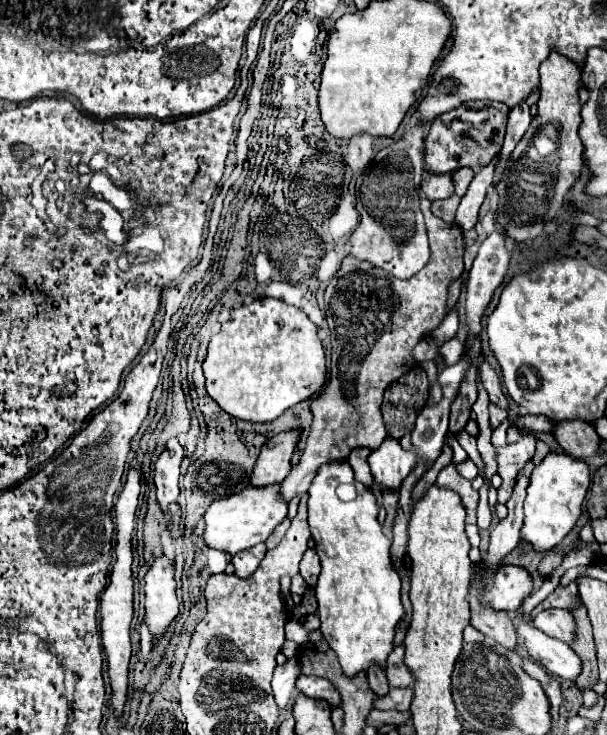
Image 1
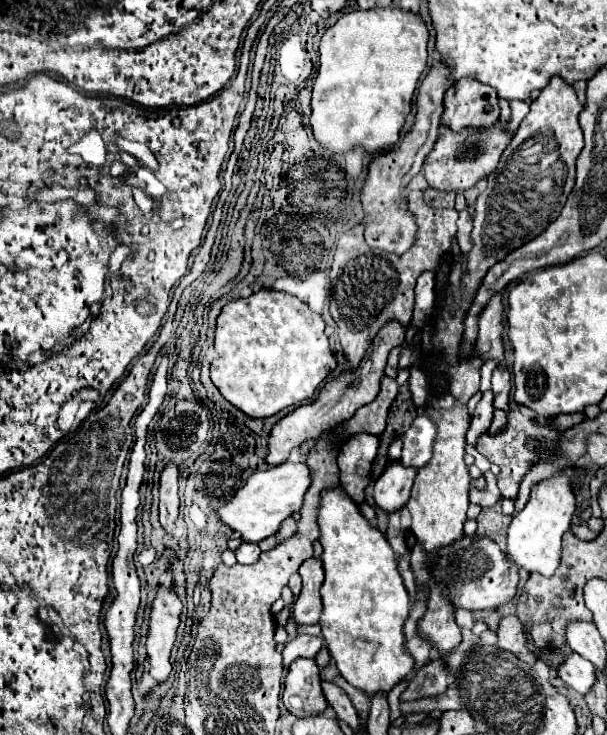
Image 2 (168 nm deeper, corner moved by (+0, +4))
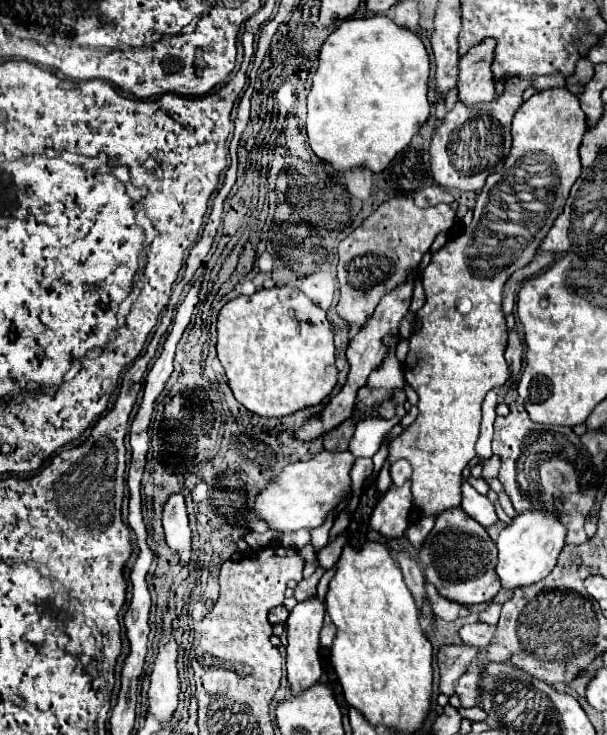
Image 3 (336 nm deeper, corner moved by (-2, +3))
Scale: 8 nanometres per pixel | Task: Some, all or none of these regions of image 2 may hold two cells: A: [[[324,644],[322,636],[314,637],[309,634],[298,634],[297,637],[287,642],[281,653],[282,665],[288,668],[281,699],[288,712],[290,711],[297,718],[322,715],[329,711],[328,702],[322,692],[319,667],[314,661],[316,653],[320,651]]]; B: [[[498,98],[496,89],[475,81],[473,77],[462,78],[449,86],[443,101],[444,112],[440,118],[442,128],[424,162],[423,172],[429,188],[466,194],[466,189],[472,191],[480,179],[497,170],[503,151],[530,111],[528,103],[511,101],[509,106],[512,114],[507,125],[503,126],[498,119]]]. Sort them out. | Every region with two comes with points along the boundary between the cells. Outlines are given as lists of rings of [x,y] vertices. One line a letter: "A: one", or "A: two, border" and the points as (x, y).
A: two, border (313, 660), (311, 658), (297, 658), (289, 665), (289, 668)
B: two, border (498, 121), (487, 128), (469, 127), (457, 132), (442, 127)

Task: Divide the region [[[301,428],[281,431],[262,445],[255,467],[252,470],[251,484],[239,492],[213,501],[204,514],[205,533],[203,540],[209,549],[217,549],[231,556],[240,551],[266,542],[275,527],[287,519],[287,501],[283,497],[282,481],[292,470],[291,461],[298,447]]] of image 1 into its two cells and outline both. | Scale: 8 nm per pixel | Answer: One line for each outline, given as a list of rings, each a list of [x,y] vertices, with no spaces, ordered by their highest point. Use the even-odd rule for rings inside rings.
[[[301,428],[281,431],[262,445],[252,470],[251,484],[282,484],[292,470],[290,460],[298,447],[301,433]]]
[[[249,484],[239,492],[213,501],[204,514],[203,540],[209,549],[217,549],[231,556],[266,542],[275,527],[287,519],[287,501],[283,497],[283,484]]]

